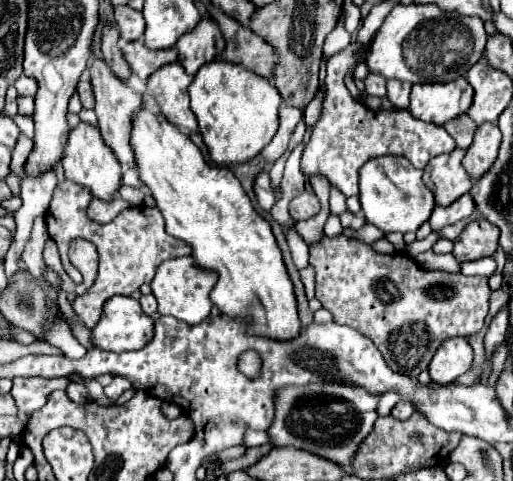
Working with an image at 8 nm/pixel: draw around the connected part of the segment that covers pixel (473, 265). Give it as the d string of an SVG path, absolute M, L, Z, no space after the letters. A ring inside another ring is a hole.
M485 258L485 260L475 260L475 262L465 262L461 264L461 272L463 274L481 274L481 276L491 276L495 274L497 264L493 258Z

